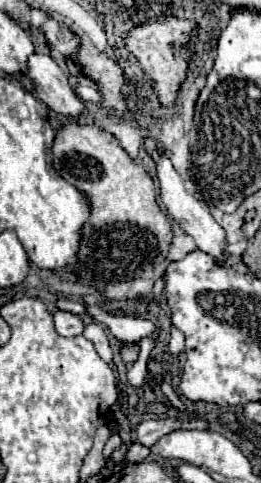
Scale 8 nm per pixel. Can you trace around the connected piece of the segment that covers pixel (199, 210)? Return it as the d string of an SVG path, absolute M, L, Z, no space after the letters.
M151 138L145 140L145 148L147 148L147 150L153 154L153 158L157 160L157 176L159 176L159 184L161 184L161 200L163 200L163 204L167 206L167 212L169 212L169 214L173 216L173 220L195 240L195 244L197 244L199 250L211 254L213 260L215 260L215 264L217 264L217 266L223 266L225 260L227 260L227 238L225 238L225 230L213 220L213 216L209 214L209 208L205 208L201 202L197 202L197 200L185 190L185 186L183 186L179 174L175 172L171 160L155 150L155 142L153 142Z

